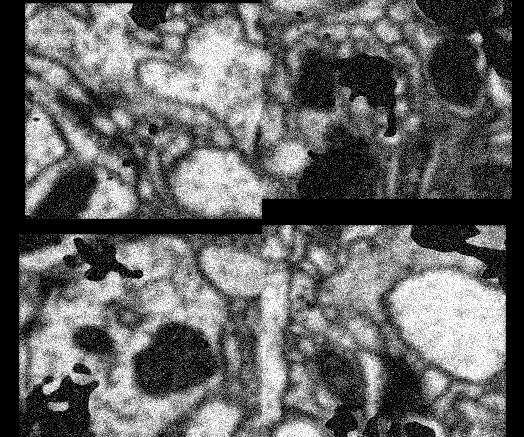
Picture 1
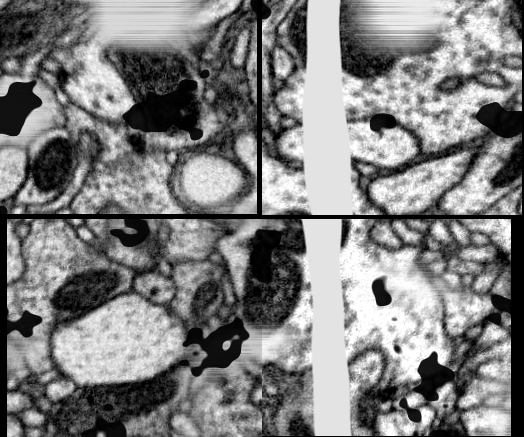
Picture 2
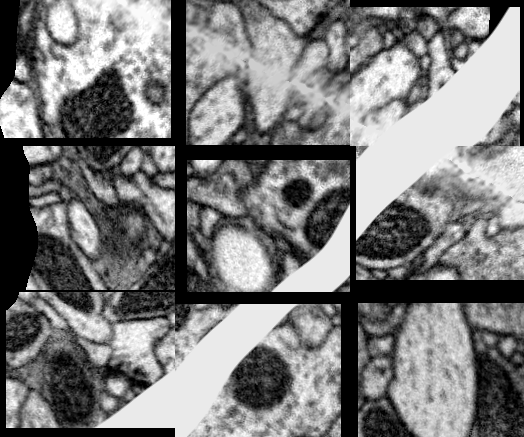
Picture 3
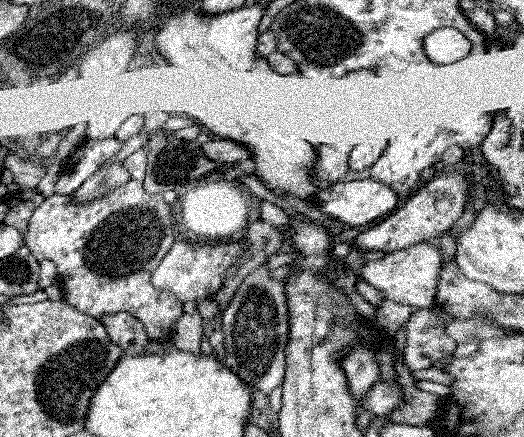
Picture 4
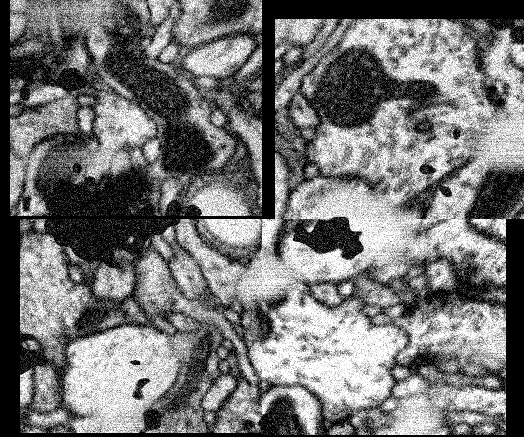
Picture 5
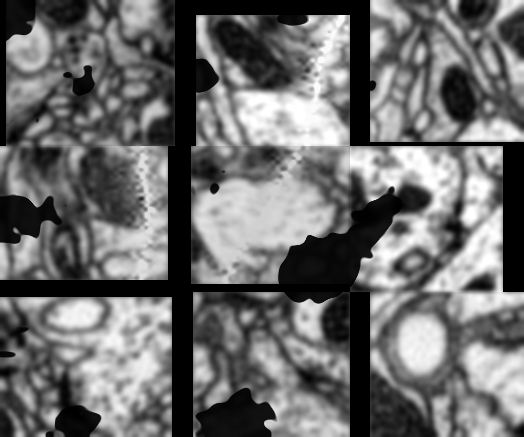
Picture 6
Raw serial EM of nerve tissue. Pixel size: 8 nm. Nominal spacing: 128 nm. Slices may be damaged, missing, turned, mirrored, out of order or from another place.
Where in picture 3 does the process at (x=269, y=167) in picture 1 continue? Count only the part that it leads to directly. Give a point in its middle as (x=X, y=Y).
(x=86, y=232)

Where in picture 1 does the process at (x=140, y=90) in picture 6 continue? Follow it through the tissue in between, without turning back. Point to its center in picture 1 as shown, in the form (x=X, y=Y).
(x=272, y=249)

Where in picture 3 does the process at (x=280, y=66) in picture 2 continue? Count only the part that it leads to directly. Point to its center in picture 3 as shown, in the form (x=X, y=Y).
(x=133, y=161)

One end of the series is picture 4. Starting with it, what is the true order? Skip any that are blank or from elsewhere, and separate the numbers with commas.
4, 3, 2, 5, 1, 6

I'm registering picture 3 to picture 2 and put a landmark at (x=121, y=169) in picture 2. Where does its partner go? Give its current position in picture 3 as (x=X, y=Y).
(x=244, y=394)

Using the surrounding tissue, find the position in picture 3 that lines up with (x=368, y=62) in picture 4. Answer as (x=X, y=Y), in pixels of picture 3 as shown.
(x=134, y=71)

